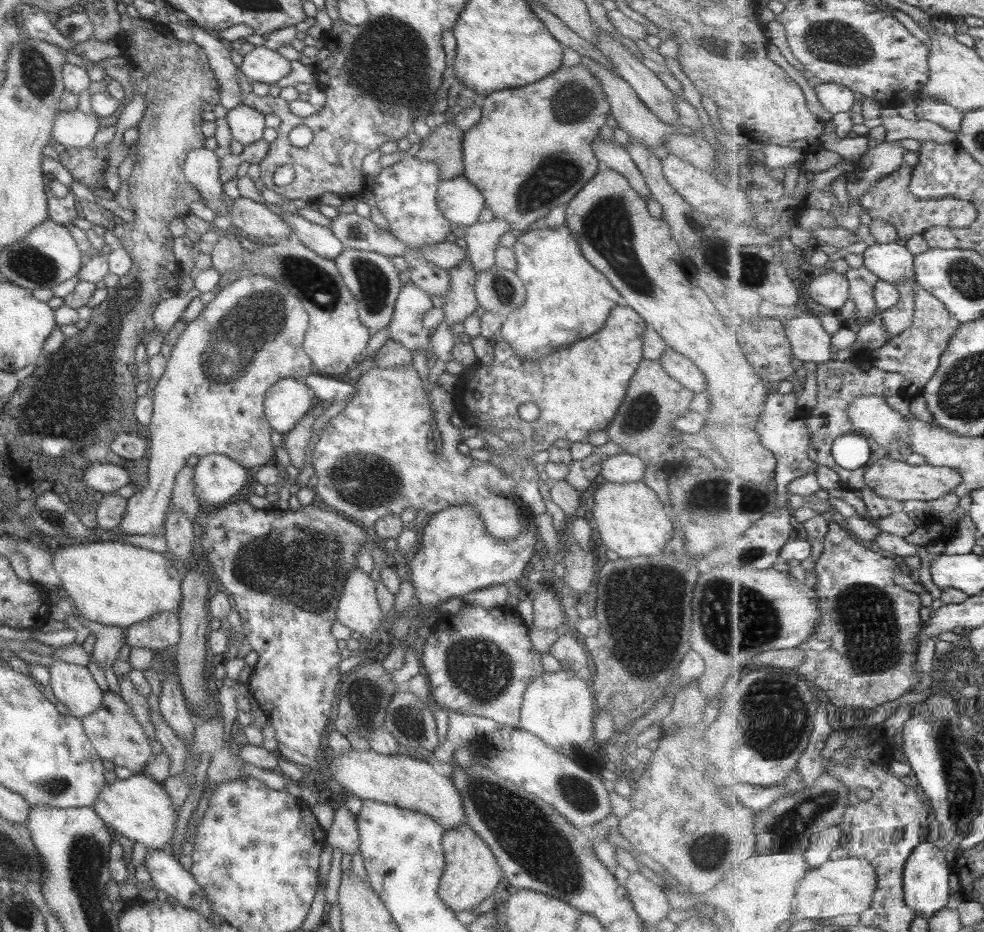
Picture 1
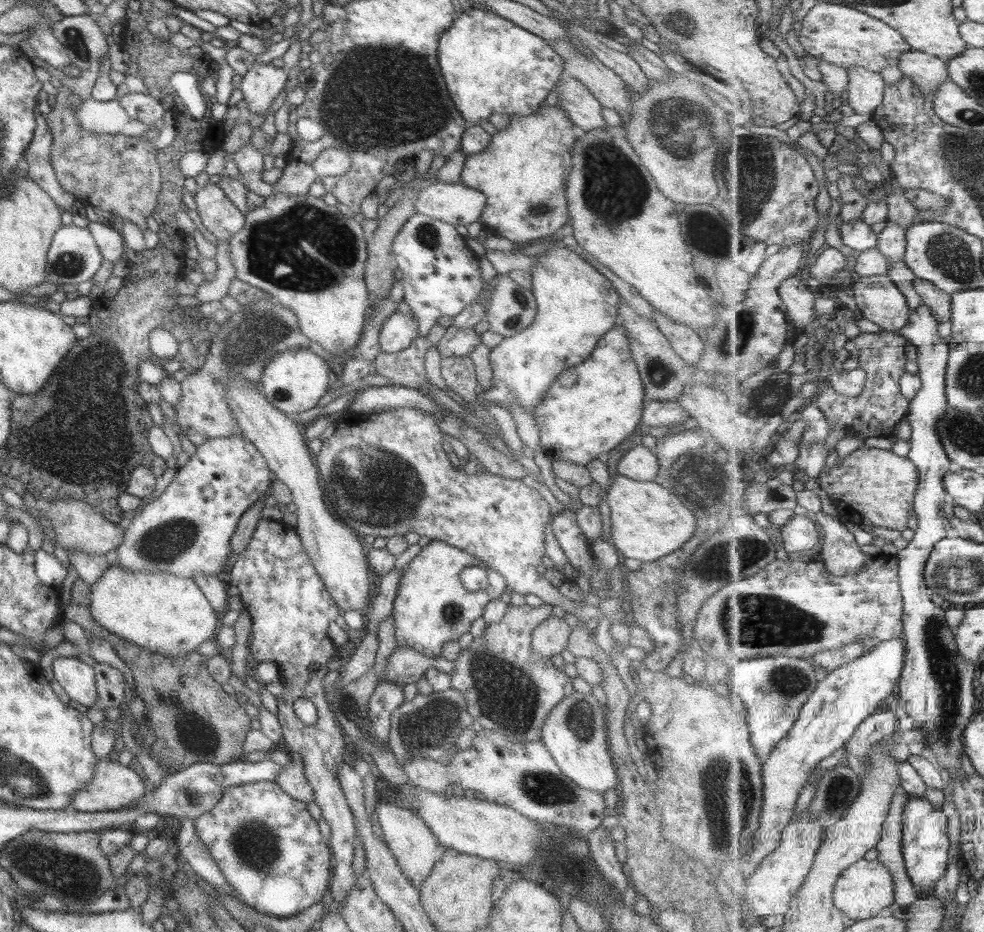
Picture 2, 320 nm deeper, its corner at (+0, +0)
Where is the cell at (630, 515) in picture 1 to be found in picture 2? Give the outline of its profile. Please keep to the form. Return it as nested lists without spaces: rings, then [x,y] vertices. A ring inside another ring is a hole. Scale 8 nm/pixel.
[[[615,475],[604,496],[610,510],[606,528],[611,544],[621,558],[633,558],[640,563],[651,563],[681,548],[695,532],[692,512],[666,488],[655,481],[639,482]]]

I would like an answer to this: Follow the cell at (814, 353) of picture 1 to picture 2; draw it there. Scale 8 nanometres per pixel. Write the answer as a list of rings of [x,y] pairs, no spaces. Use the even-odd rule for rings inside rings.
[[[799,275],[783,281],[778,292],[787,308],[786,315],[799,330],[803,331],[805,326],[816,320],[814,311],[818,295],[815,289],[803,284]]]

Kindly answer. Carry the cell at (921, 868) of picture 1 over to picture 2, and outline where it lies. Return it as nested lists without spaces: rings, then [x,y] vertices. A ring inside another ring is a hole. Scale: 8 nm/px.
[[[911,797],[903,813],[903,847],[904,861],[909,876],[919,891],[935,890],[939,879],[946,874],[949,864],[949,836],[947,836],[949,820],[937,810],[927,798]]]

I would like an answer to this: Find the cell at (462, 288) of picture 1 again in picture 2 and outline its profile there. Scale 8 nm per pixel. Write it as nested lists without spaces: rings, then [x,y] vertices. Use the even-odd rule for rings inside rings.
[[[449,326],[435,348],[437,348],[441,359],[468,357],[479,343],[479,335],[473,329],[459,330]]]

